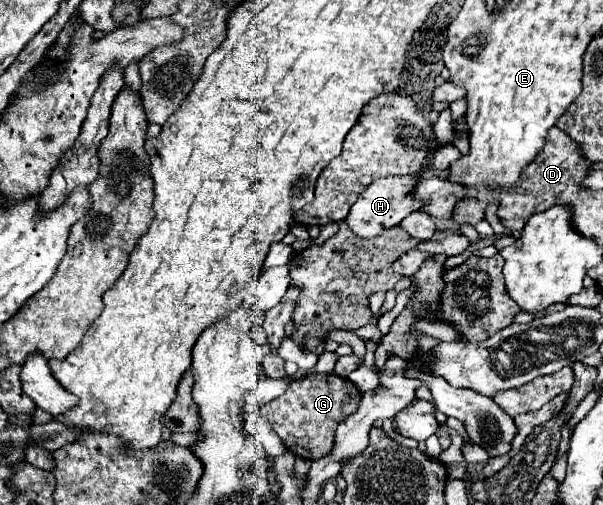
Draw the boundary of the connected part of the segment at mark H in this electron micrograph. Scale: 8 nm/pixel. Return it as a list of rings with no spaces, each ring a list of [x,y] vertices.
[[[383,177],[373,181],[361,195],[359,199],[353,203],[349,215],[343,219],[347,223],[347,227],[363,239],[371,239],[371,237],[379,237],[379,233],[383,233],[385,229],[391,229],[395,225],[401,223],[401,219],[405,219],[409,213],[413,213],[415,209],[419,209],[423,203],[413,201],[407,197],[409,191],[415,189],[415,179],[413,177]]]

